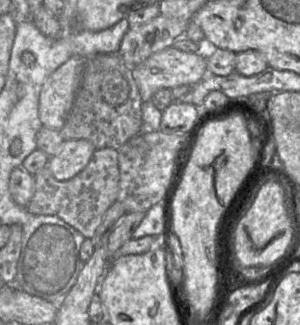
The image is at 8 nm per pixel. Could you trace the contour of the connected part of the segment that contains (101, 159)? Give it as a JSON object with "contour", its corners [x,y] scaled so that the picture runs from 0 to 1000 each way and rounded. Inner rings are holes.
{"contour":[[[377,455],[317,462],[287,514],[230,554],[187,554],[157,508],[110,542],[117,591],[87,643],[113,662],[190,665],[283,732],[307,735],[347,658],[390,618],[400,548],[393,465]]]}

